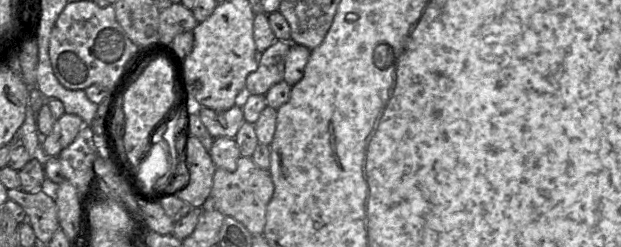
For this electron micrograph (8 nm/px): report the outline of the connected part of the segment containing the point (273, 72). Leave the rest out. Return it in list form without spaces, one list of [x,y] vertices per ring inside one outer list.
[[[276,40],[265,52],[259,55],[259,66],[246,78],[245,92],[252,95],[265,95],[270,88],[284,80],[285,60],[292,41]]]

